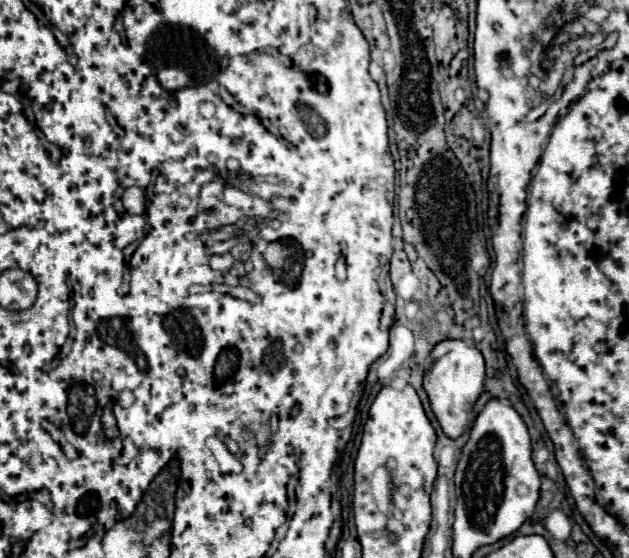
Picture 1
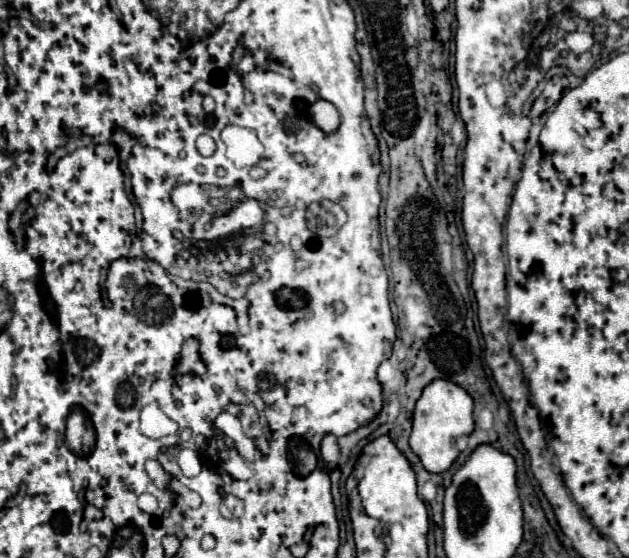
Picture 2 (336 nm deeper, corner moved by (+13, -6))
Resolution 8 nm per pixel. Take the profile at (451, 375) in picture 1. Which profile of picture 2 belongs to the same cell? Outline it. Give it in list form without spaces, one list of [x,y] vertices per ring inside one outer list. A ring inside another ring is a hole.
[[[436,378],[422,390],[422,396],[418,398],[414,416],[412,416],[410,448],[418,454],[422,466],[428,472],[434,472],[434,474],[444,472],[458,458],[456,438],[462,434],[470,434],[474,430],[472,408],[474,408],[472,396],[462,386],[458,386],[450,380]]]

